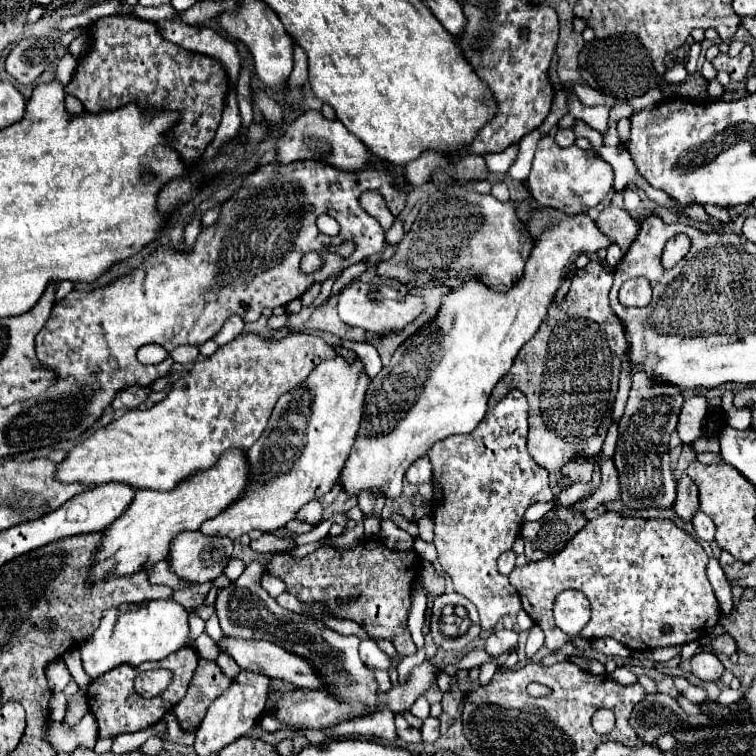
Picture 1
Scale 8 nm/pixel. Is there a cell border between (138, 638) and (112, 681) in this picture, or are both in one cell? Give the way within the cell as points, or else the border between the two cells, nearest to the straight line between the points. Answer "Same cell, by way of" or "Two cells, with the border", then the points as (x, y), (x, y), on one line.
Two cells, with the border (91, 681), (100, 677), (100, 675), (106, 674), (108, 671), (114, 670), (114, 667), (117, 666), (139, 667), (149, 662), (157, 662)

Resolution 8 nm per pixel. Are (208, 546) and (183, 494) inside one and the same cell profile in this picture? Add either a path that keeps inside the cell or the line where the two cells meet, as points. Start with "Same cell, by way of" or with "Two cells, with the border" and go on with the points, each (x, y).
Two cells, with the border (169, 560), (170, 547), (176, 535), (179, 535), (184, 531), (200, 530)

